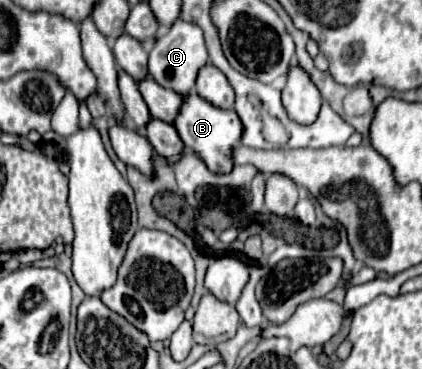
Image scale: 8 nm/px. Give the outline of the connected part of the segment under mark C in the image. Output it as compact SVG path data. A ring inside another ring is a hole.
M177 20L171 30L161 36L153 50L149 52L149 74L153 80L157 80L157 84L161 84L163 88L171 88L179 94L187 94L195 88L195 80L197 80L197 72L207 64L207 48L205 48L205 40L203 40L203 32L197 24L189 24L185 20Z

